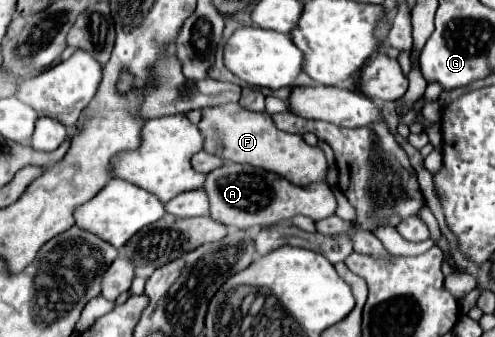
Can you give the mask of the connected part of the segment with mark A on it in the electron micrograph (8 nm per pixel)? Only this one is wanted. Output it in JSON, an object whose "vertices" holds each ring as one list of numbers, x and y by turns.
{"vertices":[[226,162,226,166,220,166,206,176,204,190,210,198,212,220,234,228,274,226,276,222,292,218,296,214,308,216,312,220,322,220,332,216,336,210,336,198,324,182,322,184,314,182,312,186,302,188,302,186,294,186,284,178,272,180,272,172,262,172,260,168,254,168,250,164,242,166,242,164]]}

